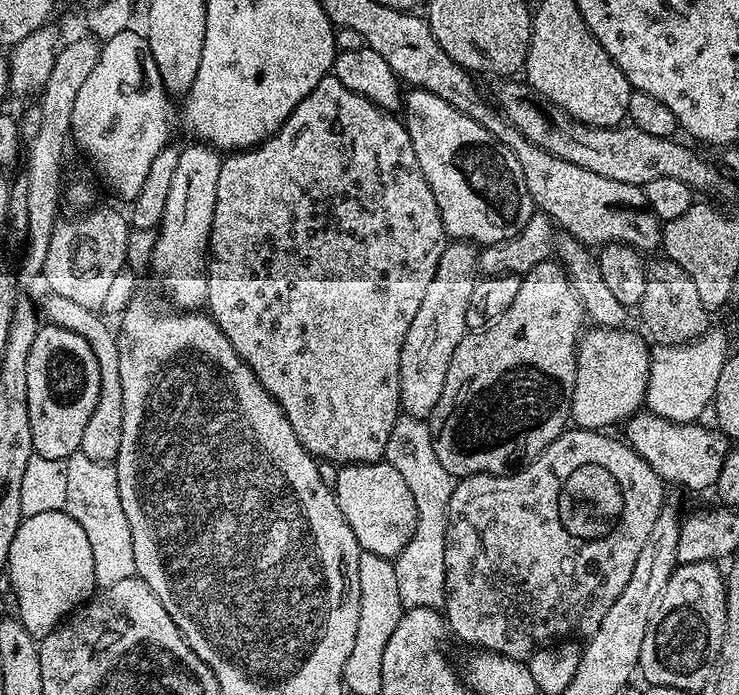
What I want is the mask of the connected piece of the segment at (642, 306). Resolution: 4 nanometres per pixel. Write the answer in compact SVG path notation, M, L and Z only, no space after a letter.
M660 258L653 268L651 265L647 269L647 273L646 290L640 299L638 311L640 320L644 323L643 331L653 345L688 344L692 340L699 340L709 331L710 313L702 306L702 298L698 298L694 278L690 278L690 274L682 270L682 266L678 266L670 259Z

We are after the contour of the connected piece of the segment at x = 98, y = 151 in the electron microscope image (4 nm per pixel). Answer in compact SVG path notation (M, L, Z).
M127 30L120 34L103 41L100 57L98 58L98 66L94 66L94 70L90 70L90 75L86 77L86 82L82 82L82 90L78 90L78 98L74 98L74 114L72 115L72 131L70 133L71 139L80 143L80 148L86 155L92 159L92 168L100 175L100 180L117 196L120 200L135 201L139 197L142 190L142 182L148 180L150 174L150 166L154 163L154 158L158 158L158 154L163 148L169 147L170 140L168 140L168 127L172 124L172 104L170 93L164 87L164 78L158 74L158 66L154 54L150 54L150 46L147 39L143 35L140 36L135 30Z

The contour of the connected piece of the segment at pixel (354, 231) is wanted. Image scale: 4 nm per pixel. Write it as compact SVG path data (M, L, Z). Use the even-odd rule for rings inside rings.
M326 75L310 94L286 118L286 122L274 135L263 144L257 144L255 148L246 148L233 151L225 155L220 161L220 173L218 174L218 198L214 202L214 222L212 233L208 239L208 303L206 305L207 315L211 316L212 322L218 326L222 334L226 334L228 347L236 351L236 356L242 358L245 369L251 372L259 382L260 387L266 389L269 396L276 399L276 406L284 413L284 419L290 422L292 434L298 438L301 449L307 452L309 457L317 461L328 461L337 466L346 464L374 464L384 460L386 442L390 442L390 430L394 430L396 421L402 415L400 407L400 355L402 354L402 342L406 342L406 330L410 330L410 322L414 322L414 314L418 314L418 306L422 297L426 295L426 289L434 279L434 270L438 270L438 258L442 258L444 245L449 243L450 237L442 226L442 214L438 214L438 202L434 202L434 194L422 174L422 166L418 166L418 154L414 154L414 146L410 142L410 134L404 128L403 119L396 120L391 111L378 107L374 102L362 98L362 94L354 94L354 90L346 90L342 82L334 75Z

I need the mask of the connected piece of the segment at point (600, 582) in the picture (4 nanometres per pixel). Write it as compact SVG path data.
M575 426L569 427L558 438L554 438L554 442L550 442L550 446L546 446L546 450L542 450L542 454L538 454L529 464L523 465L516 469L515 472L509 472L506 476L491 476L490 474L478 474L477 476L466 476L456 480L456 489L454 494L450 494L450 506L448 507L448 521L446 522L446 590L444 591L444 617L445 623L452 631L464 642L474 645L474 648L494 652L504 657L518 661L525 661L534 652L542 647L551 645L559 640L570 638L572 634L576 633L581 638L587 638L596 632L602 620L606 618L607 611L611 606L614 606L615 600L618 599L618 594L622 594L622 589L625 588L626 582L630 582L630 573L634 570L634 561L638 559L638 554L642 550L642 545L646 542L646 538L650 535L650 530L654 527L654 522L658 519L658 514L662 510L664 501L666 499L666 485L661 480L658 474L654 474L654 470L650 470L650 466L633 448L620 438L615 440L614 437L608 436L612 434L605 434L600 430L593 430L590 428L577 428Z

